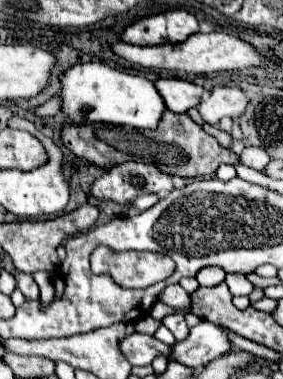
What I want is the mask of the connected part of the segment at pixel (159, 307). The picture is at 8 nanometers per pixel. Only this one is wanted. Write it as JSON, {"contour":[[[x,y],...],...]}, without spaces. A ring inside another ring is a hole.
{"contour":[[[157,301],[152,306],[152,309],[150,311],[150,316],[155,320],[161,321],[166,315],[173,314],[176,312],[183,313],[180,310],[173,309],[164,303]]]}

